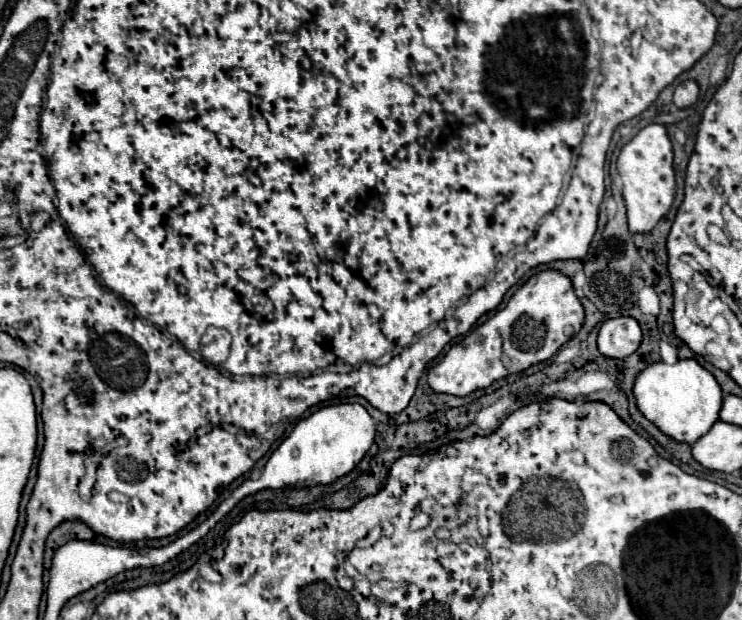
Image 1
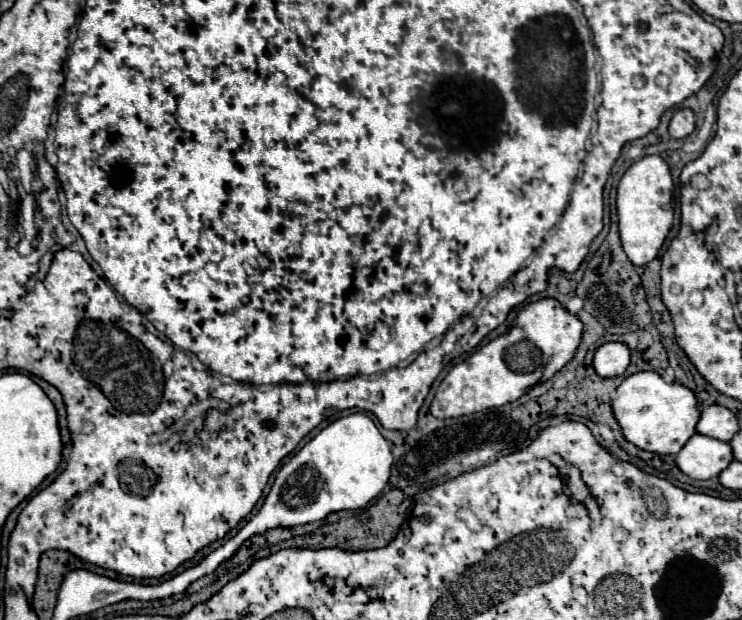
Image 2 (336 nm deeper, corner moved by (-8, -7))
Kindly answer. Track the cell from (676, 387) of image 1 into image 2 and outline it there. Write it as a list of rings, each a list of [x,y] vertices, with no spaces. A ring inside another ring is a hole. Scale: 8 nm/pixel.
[[[655,371],[629,375],[617,387],[611,407],[623,437],[637,449],[659,455],[677,455],[689,437],[695,435],[695,425],[699,421],[699,407],[693,391],[681,383],[665,383]]]

